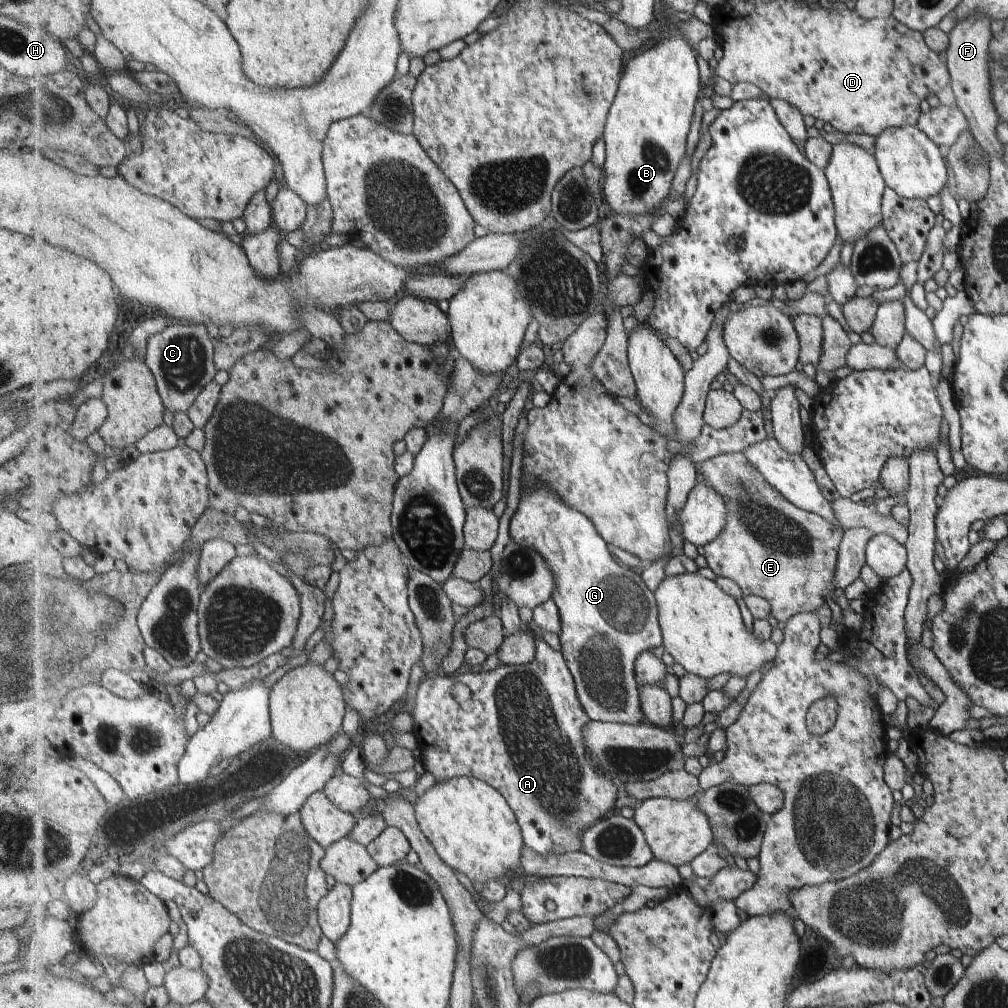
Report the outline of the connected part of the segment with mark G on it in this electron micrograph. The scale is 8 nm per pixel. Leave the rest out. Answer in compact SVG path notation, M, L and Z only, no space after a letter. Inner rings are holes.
M538 485L533 489L523 488L525 492L521 492L521 499L519 500L518 509L512 516L509 524L510 540L525 545L529 548L534 548L548 563L548 567L552 569L555 575L556 587L552 592L552 599L557 603L560 610L560 619L562 622L562 629L560 632L560 639L562 642L562 653L567 659L569 668L572 670L573 676L576 678L576 687L580 695L580 701L584 706L585 712L589 715L591 721L603 721L604 723L627 723L628 725L638 725L646 721L644 708L640 699L639 683L636 679L636 660L641 653L652 648L657 648L664 644L664 634L660 625L660 611L658 610L658 602L656 594L647 588L647 583L643 582L643 578L636 574L630 568L623 567L615 556L607 550L609 548L608 542L599 534L597 527L591 522L588 516L582 512L571 508L568 504L563 502L563 499L556 492L550 491L548 485Z

